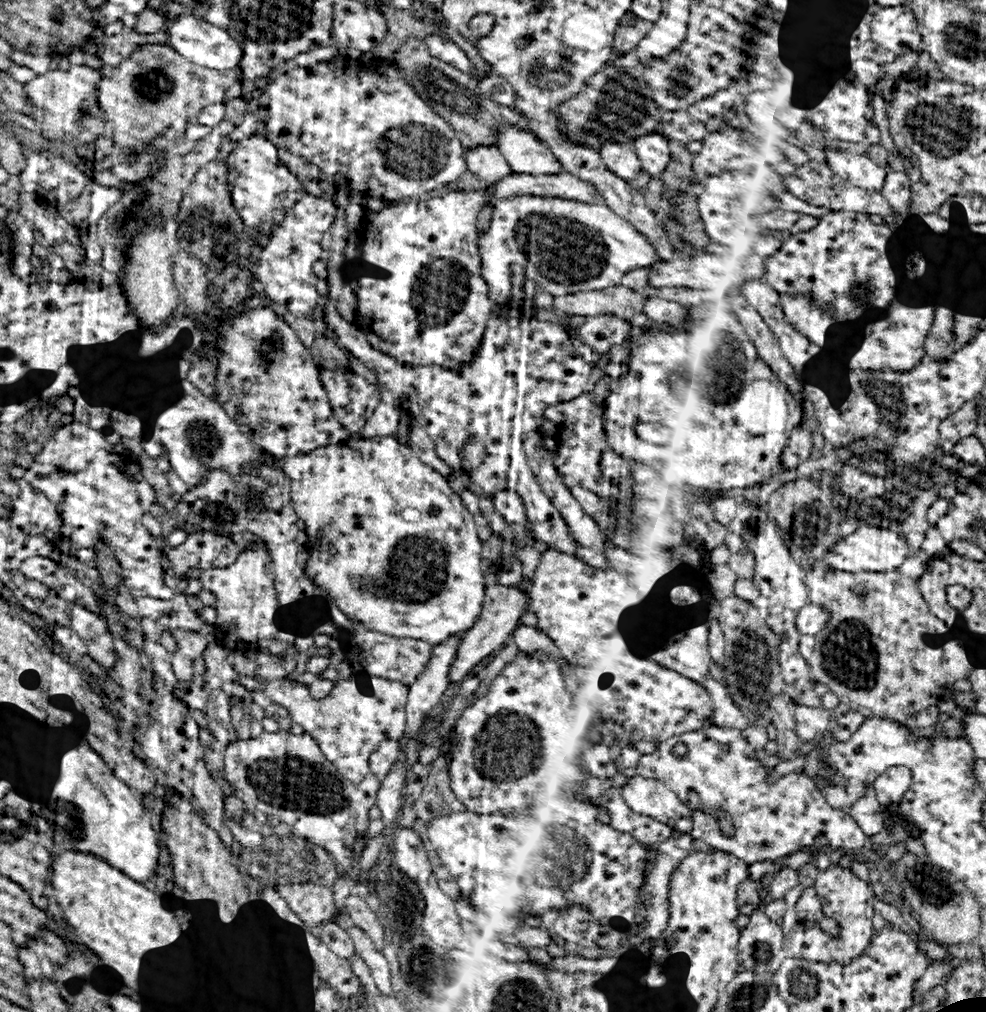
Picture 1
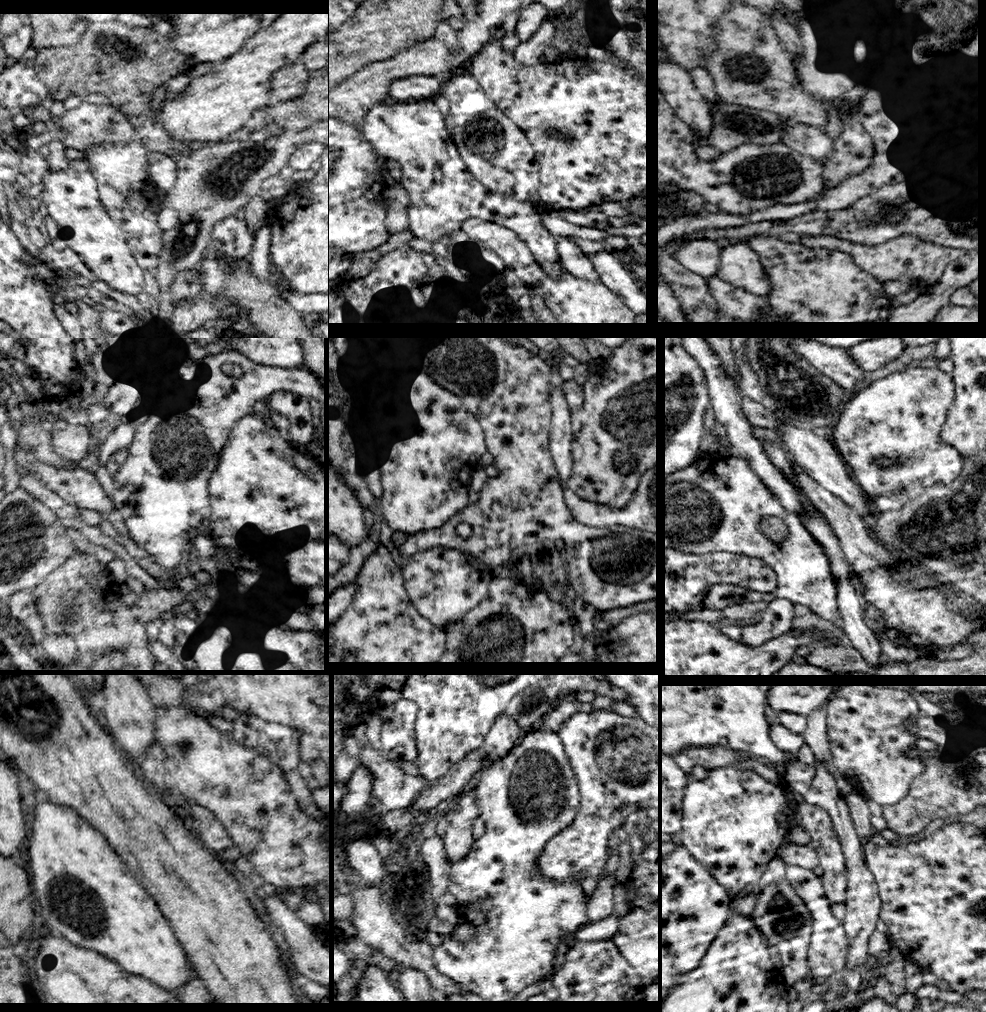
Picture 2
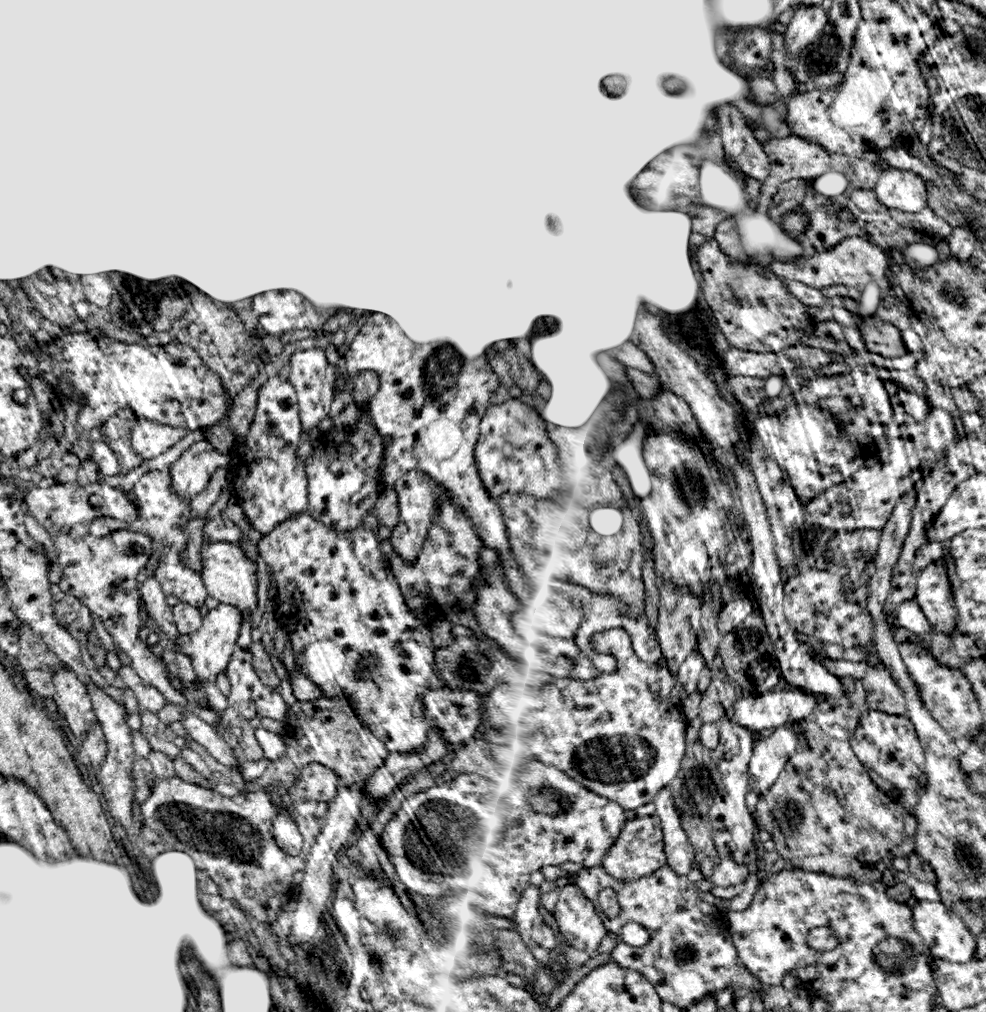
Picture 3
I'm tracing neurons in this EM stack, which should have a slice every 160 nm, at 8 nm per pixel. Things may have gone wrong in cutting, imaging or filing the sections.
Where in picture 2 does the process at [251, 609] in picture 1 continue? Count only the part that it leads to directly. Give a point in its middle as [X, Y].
[319, 562]

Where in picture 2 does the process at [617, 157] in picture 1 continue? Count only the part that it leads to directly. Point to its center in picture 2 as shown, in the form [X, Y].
[700, 255]

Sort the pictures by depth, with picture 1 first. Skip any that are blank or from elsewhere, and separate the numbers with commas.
1, 3, 2

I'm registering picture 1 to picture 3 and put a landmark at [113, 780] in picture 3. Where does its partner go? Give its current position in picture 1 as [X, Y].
[166, 734]

